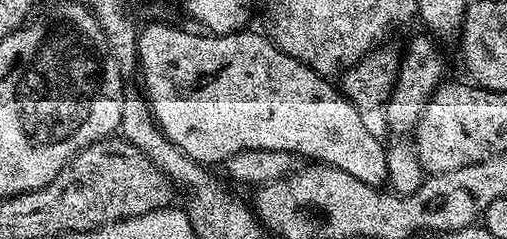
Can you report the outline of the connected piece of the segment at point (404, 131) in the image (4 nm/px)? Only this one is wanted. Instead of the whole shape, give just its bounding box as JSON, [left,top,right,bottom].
[383,36,446,197]

